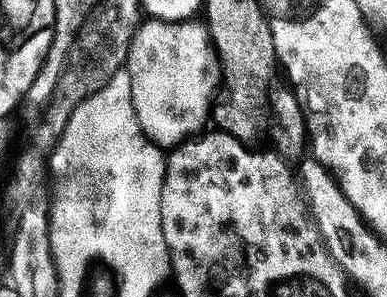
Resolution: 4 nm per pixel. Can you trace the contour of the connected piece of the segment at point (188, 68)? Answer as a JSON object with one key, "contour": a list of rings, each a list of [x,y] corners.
{"contour":[[[145,18],[134,31],[129,45],[126,68],[133,85],[134,113],[138,113],[144,134],[161,149],[171,149],[191,140],[209,126],[207,123],[214,111],[212,98],[216,95],[216,86],[220,87],[222,83],[222,66],[210,42],[208,28],[203,22],[194,22],[168,23],[165,19]]]}

